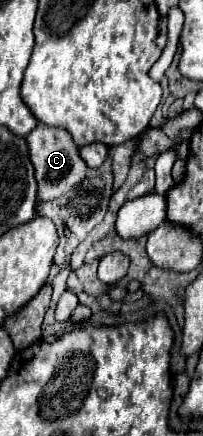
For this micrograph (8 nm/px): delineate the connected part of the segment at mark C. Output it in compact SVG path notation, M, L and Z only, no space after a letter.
M38 124L26 138L30 160L34 164L34 176L38 182L38 200L56 200L64 196L70 188L78 186L86 176L86 164L78 154L78 148L74 146L70 134L64 128L52 128L46 124Z

